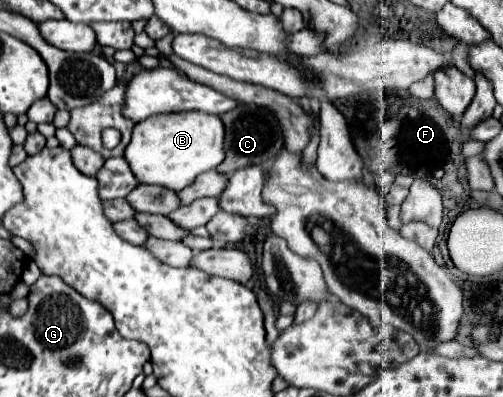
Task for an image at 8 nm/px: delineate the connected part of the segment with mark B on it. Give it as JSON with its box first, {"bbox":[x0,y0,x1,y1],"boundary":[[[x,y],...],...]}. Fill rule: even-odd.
{"bbox":[124,111,224,191],"boundary":[[[204,111],[164,113],[152,115],[134,125],[132,141],[128,143],[124,157],[138,183],[182,191],[200,173],[216,169],[224,161],[222,141],[224,125],[218,115],[208,115]]]}

